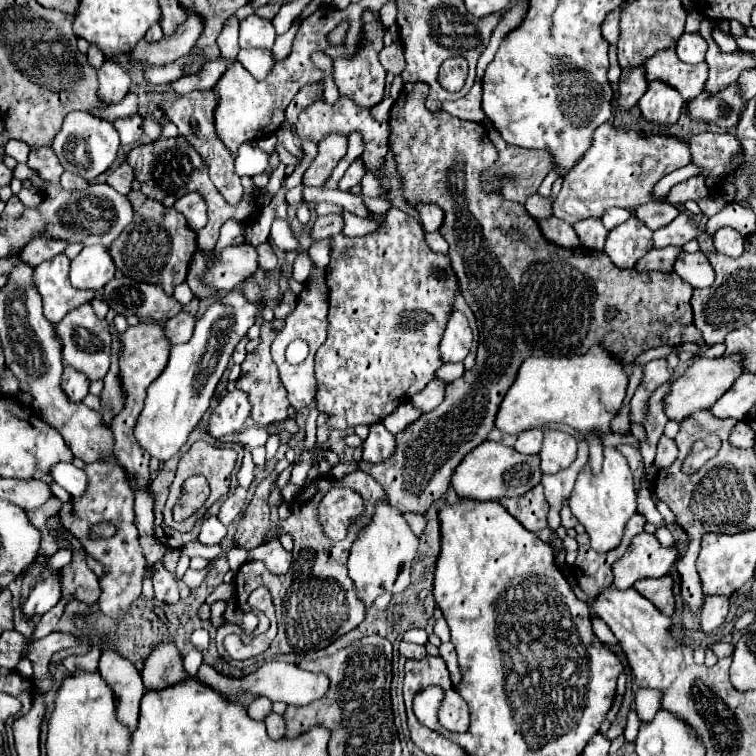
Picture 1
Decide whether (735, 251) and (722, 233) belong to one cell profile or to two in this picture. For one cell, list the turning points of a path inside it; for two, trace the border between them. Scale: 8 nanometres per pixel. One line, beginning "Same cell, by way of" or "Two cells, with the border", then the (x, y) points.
Same cell, by way of (727, 244)

